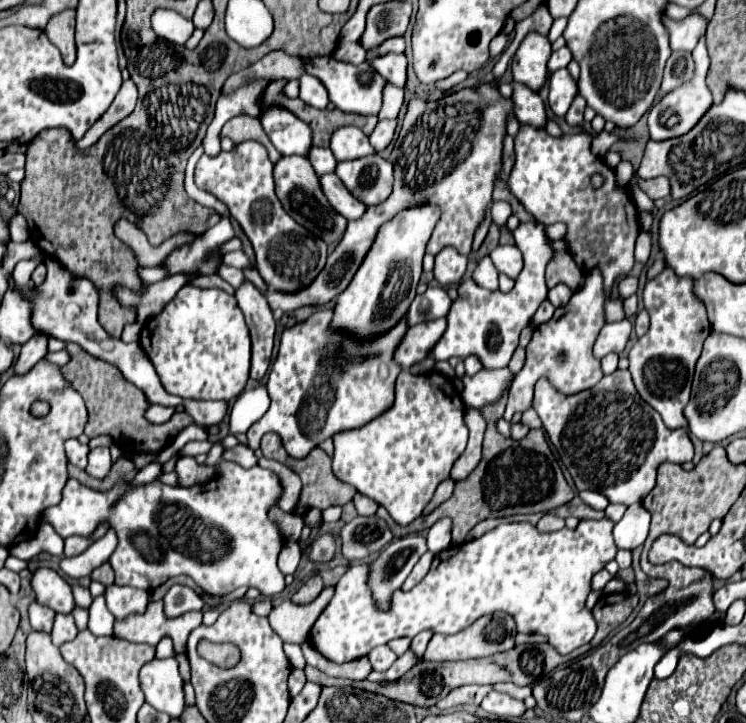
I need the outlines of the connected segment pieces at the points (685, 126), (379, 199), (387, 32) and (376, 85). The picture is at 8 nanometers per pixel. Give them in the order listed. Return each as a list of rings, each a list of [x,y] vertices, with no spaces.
[[[699,39],[697,47],[693,49],[693,60],[695,63],[695,79],[689,81],[687,85],[675,89],[673,93],[665,95],[649,111],[649,135],[653,141],[665,141],[665,139],[673,139],[673,137],[681,137],[681,135],[689,133],[689,129],[693,129],[693,125],[697,125],[697,121],[709,111],[709,105],[713,105],[713,95],[711,95],[709,87],[705,85],[705,75],[707,75],[710,65],[705,39]]]
[[[379,155],[337,163],[337,177],[365,205],[379,205],[391,195],[393,165]]]
[[[389,1],[373,5],[367,13],[367,27],[359,39],[363,49],[375,49],[389,37],[403,37],[411,17],[409,1]]]
[[[317,57],[317,59],[303,59],[307,73],[319,77],[323,85],[329,91],[329,101],[335,103],[345,113],[357,113],[357,115],[379,115],[383,105],[383,89],[385,79],[367,63],[351,65],[337,61],[333,57]]]

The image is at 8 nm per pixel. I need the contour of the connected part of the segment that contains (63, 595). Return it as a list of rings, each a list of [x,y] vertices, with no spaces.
[[[37,569],[31,579],[37,603],[51,607],[57,613],[73,613],[75,599],[71,585],[53,569]]]

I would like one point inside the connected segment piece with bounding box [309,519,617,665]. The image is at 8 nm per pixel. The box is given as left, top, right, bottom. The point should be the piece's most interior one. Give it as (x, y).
(542, 580)

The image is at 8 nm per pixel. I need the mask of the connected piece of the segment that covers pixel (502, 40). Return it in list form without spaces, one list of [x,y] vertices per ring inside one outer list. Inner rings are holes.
[[[500,33],[491,41],[489,45],[491,58],[496,58],[497,56],[500,56],[502,54],[502,52],[508,45],[508,40],[509,36],[507,34]]]

